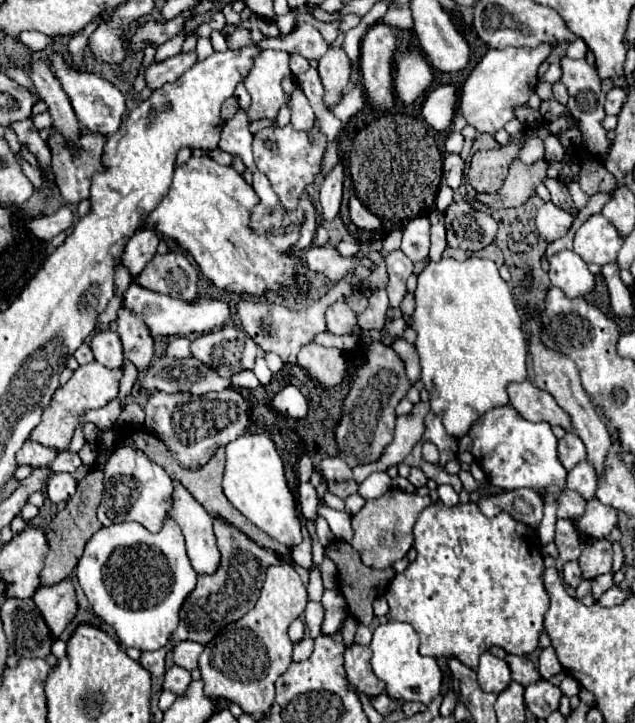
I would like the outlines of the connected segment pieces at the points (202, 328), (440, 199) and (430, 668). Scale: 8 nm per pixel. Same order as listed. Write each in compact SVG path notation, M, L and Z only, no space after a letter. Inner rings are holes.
M131 283L123 295L123 307L127 307L131 313L141 315L141 319L145 321L147 329L151 331L153 337L167 337L167 335L191 335L191 333L209 333L217 327L221 327L223 323L229 321L231 313L229 313L229 305L211 297L197 297L197 301L193 303L185 303L181 299L173 299L149 289L143 289L137 283Z
M441 185L439 189L439 195L437 195L437 217L443 219L443 211L453 203L453 189L447 187L447 185Z
M399 621L379 625L373 631L373 641L369 647L373 651L371 667L373 667L375 675L385 681L385 685L387 685L385 691L391 697L397 697L403 701L429 703L433 697L439 695L441 671L433 657L419 655L419 637L411 625L399 623Z

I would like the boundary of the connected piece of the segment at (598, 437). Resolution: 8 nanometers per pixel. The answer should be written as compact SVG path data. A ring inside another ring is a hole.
M527 319L523 323L523 329L531 335L529 343L529 353L531 353L531 359L533 359L533 371L535 371L535 385L543 391L547 391L557 403L561 409L565 409L569 415L571 415L571 421L573 421L573 427L575 427L575 433L581 437L581 441L585 443L587 447L587 461L595 467L595 473L597 477L603 475L603 459L607 457L607 447L611 447L611 437L605 429L605 423L603 419L597 415L595 407L591 405L587 393L583 391L581 387L581 381L579 381L579 369L575 367L575 363L567 357L567 355L559 355L551 349L547 349L541 341L539 341L539 321L537 319Z

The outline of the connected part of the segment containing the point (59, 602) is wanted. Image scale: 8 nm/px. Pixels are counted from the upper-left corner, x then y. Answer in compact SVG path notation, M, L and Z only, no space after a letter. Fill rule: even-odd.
M67 577L51 587L41 587L33 601L37 603L41 615L45 617L53 637L59 637L63 629L75 619L77 613L77 593L73 581Z

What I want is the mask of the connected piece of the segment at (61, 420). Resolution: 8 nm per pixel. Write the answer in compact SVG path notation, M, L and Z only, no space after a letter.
M93 361L89 365L81 365L73 373L73 377L55 391L51 403L43 409L43 417L41 417L39 427L35 427L31 431L29 441L37 441L45 447L55 447L55 449L65 451L69 447L73 433L75 433L81 417L85 415L85 411L105 407L109 401L113 401L117 397L121 373L123 373L123 369L107 369L107 367L99 365L97 361Z

